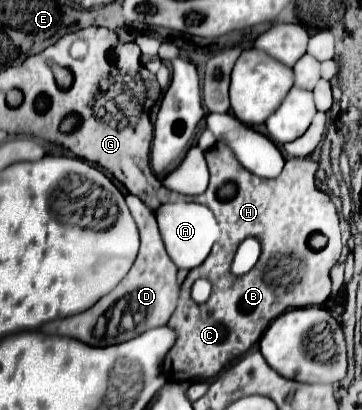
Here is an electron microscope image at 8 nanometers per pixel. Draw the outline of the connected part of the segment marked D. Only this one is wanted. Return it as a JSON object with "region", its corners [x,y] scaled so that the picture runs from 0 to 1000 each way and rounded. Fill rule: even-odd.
{"region":[[[351,476],[351,500],[362,510],[367,534],[384,549],[384,563],[390,563],[390,607],[384,607],[373,646],[351,666],[345,685],[334,685],[296,724],[273,729],[251,754],[240,754],[218,768],[152,778],[141,788],[113,793],[108,802],[119,812],[196,822],[196,827],[229,832],[257,846],[301,846],[301,841],[356,832],[356,827],[401,812],[406,802],[445,798],[467,783],[467,773],[489,744],[489,724],[494,724],[494,695],[483,680],[489,651],[456,617],[456,602],[450,602],[450,588],[445,588],[445,573],[434,559],[428,520],[412,505],[401,505],[395,490],[373,476]]]}

